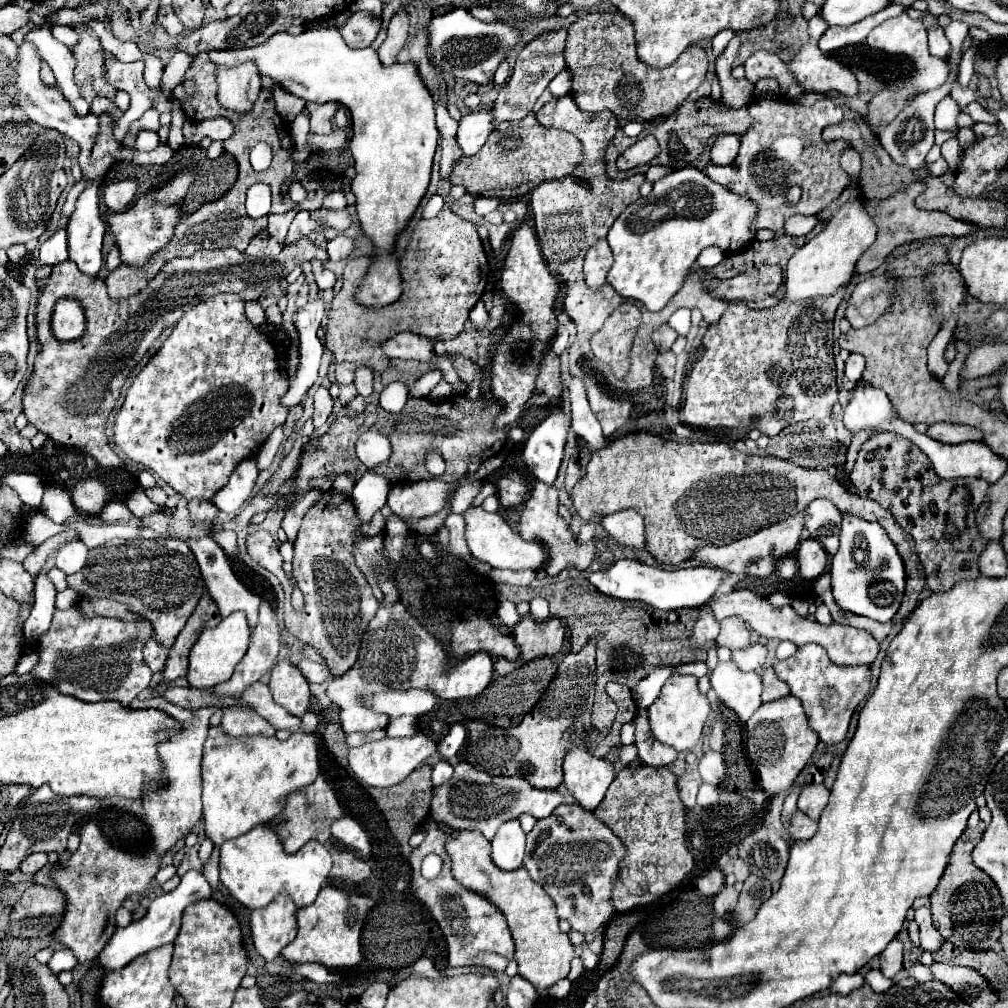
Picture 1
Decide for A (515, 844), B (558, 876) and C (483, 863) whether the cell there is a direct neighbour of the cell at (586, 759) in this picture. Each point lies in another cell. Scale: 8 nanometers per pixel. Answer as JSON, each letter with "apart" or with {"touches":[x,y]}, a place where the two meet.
{"A":"apart","B":{"touches":[583,808]},"C":"apart"}

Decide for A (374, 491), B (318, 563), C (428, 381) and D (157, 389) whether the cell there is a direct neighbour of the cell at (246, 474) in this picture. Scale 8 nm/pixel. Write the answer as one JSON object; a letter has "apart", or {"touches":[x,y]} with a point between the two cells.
{"A":"apart","B":"apart","C":"apart","D":{"touches":[231,473]}}

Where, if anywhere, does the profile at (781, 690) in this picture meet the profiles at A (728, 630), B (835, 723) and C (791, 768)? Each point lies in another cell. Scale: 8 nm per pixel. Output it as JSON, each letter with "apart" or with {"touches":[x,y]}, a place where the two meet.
{"A":"apart","B":{"touches":[781,679]},"C":{"touches":[776,699]}}

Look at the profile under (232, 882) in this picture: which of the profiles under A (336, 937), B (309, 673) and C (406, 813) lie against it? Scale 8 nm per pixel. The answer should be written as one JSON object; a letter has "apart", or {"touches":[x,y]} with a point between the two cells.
{"A":{"touches":[315,898]},"B":"apart","C":"apart"}

